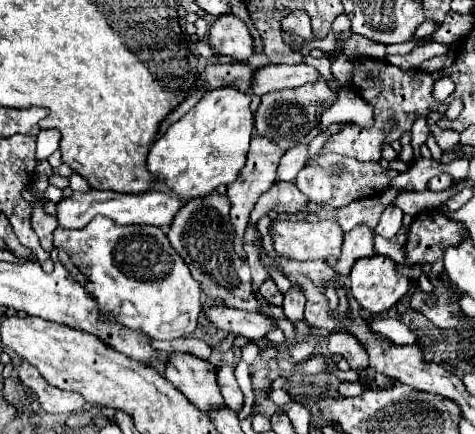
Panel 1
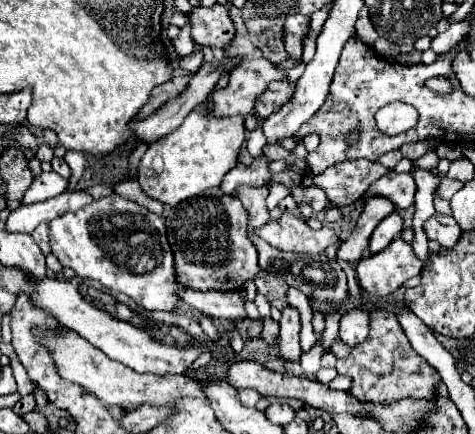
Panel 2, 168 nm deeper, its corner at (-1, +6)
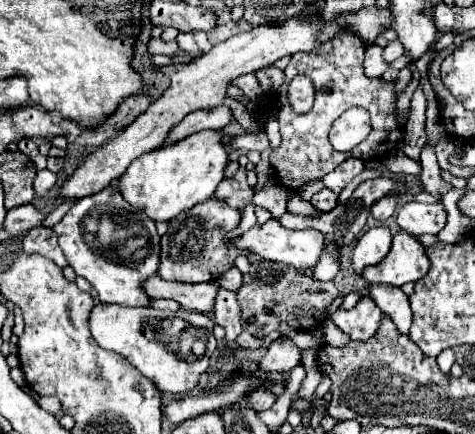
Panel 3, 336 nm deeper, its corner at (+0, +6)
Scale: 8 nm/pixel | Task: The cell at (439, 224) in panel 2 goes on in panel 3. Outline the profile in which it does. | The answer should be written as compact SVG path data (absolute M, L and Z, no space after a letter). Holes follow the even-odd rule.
M404 203L396 217L400 229L412 235L440 233L446 225L446 211L440 203Z

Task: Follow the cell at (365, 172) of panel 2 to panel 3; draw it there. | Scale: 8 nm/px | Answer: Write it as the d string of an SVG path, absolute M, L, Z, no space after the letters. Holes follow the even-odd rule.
M346 159L342 165L338 165L338 169L334 169L334 173L328 173L322 183L332 189L334 193L340 193L358 173L364 171L364 161L358 159Z

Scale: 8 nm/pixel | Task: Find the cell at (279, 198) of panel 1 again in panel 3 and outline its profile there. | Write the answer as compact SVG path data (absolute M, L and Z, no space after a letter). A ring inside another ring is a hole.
M324 187L322 191L314 193L314 197L310 199L310 203L314 203L314 207L316 207L318 211L330 211L332 207L338 205L338 195L336 195L334 191L330 191L330 189Z

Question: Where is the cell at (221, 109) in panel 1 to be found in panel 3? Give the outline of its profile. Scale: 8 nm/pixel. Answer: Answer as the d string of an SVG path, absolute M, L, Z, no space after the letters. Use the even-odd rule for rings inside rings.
M222 131L196 133L194 137L186 137L170 147L144 153L120 177L118 191L130 205L134 205L134 209L144 211L152 221L170 221L176 215L190 211L194 205L210 199L218 183L224 179L228 151L222 137Z

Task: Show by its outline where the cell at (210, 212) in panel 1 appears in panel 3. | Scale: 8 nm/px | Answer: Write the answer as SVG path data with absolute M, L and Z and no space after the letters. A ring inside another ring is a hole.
M210 199L204 201L202 205L196 205L194 209L190 209L190 213L182 213L178 217L174 217L174 221L168 223L168 231L160 241L160 265L158 265L158 277L166 279L166 281L182 281L182 283L202 283L202 281L216 281L220 273L228 271L230 267L234 267L234 259L238 255L248 255L250 253L242 253L240 249L234 249L232 243L224 243L224 235L238 227L240 223L240 213L238 209L228 207L224 201L218 199Z

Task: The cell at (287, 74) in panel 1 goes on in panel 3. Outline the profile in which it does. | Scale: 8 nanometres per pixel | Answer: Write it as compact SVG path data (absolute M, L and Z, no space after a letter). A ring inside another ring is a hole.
M212 107L212 109L198 109L188 113L174 129L170 129L168 137L164 139L164 145L172 145L188 135L200 133L200 131L218 131L232 123L232 113L228 107Z

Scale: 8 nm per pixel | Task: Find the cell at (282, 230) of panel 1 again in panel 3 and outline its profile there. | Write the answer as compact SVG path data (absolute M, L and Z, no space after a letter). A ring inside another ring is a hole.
M272 219L264 225L254 225L244 235L236 237L232 241L232 245L238 247L238 249L248 249L250 253L260 255L262 259L292 265L292 267L296 267L298 271L304 273L304 271L312 271L316 267L316 263L320 259L320 253L322 253L322 247L324 247L324 237L322 237L322 233L318 233L314 229L302 229L302 231L286 229L286 227L280 225L280 221Z

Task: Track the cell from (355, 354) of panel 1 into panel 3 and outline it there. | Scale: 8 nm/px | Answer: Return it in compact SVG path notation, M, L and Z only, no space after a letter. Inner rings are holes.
M362 297L350 311L336 309L332 321L346 333L350 339L368 341L382 321L382 311L370 297Z

